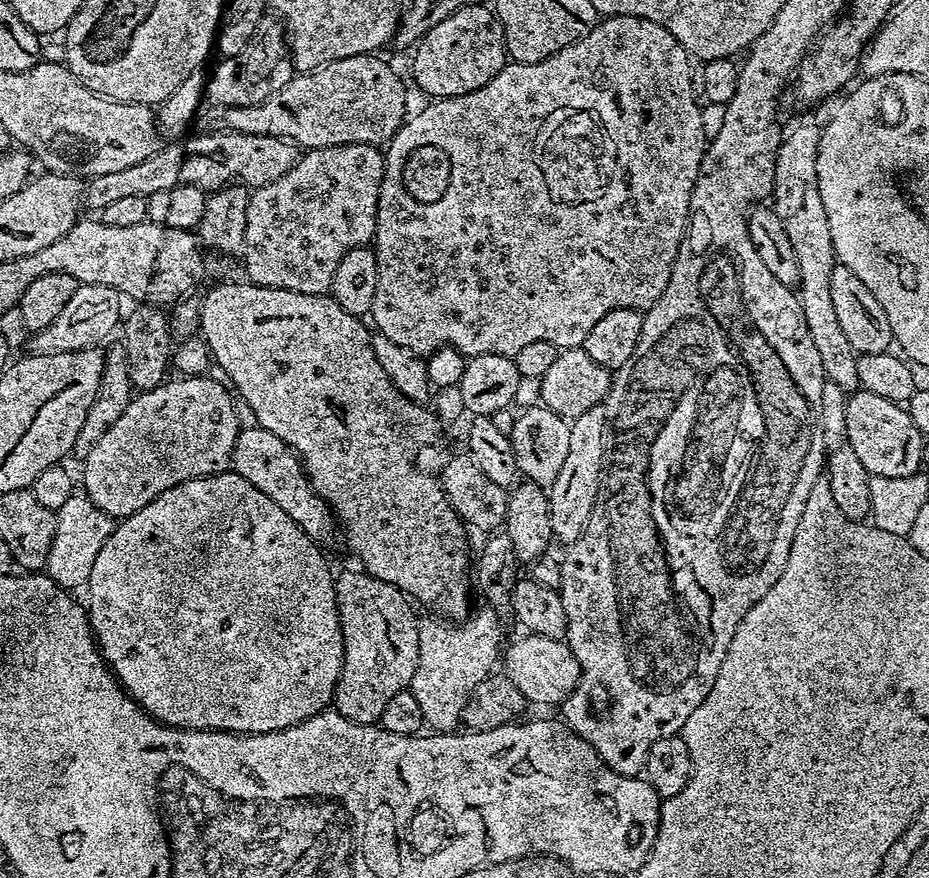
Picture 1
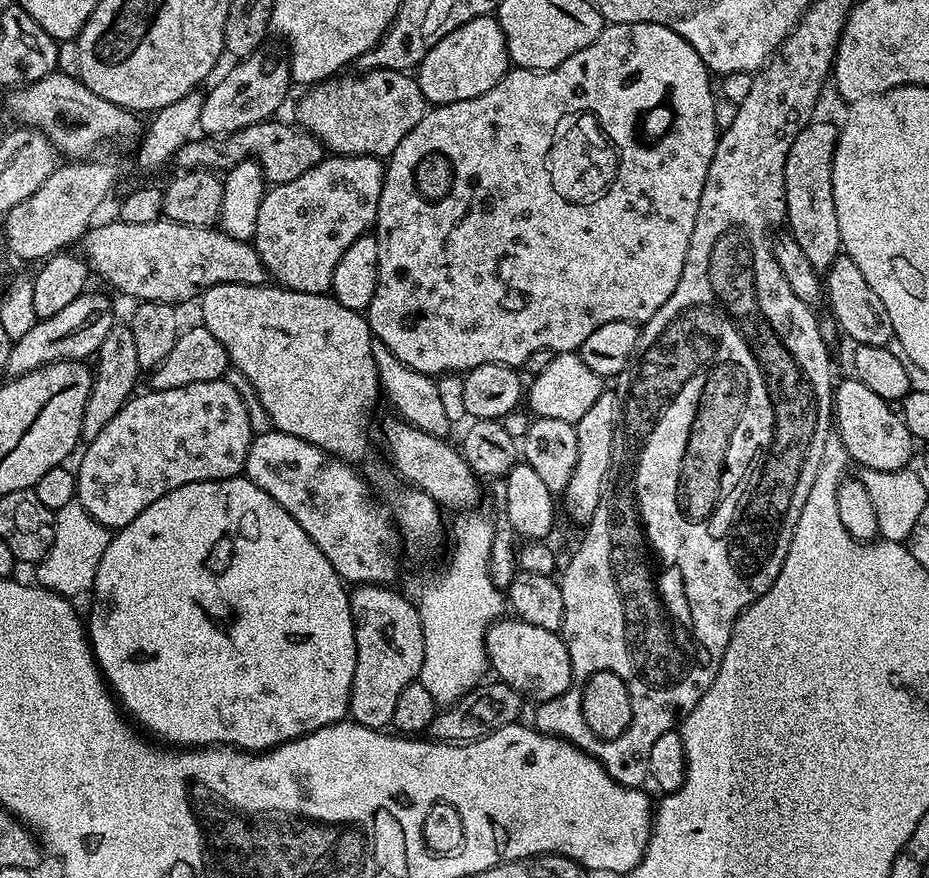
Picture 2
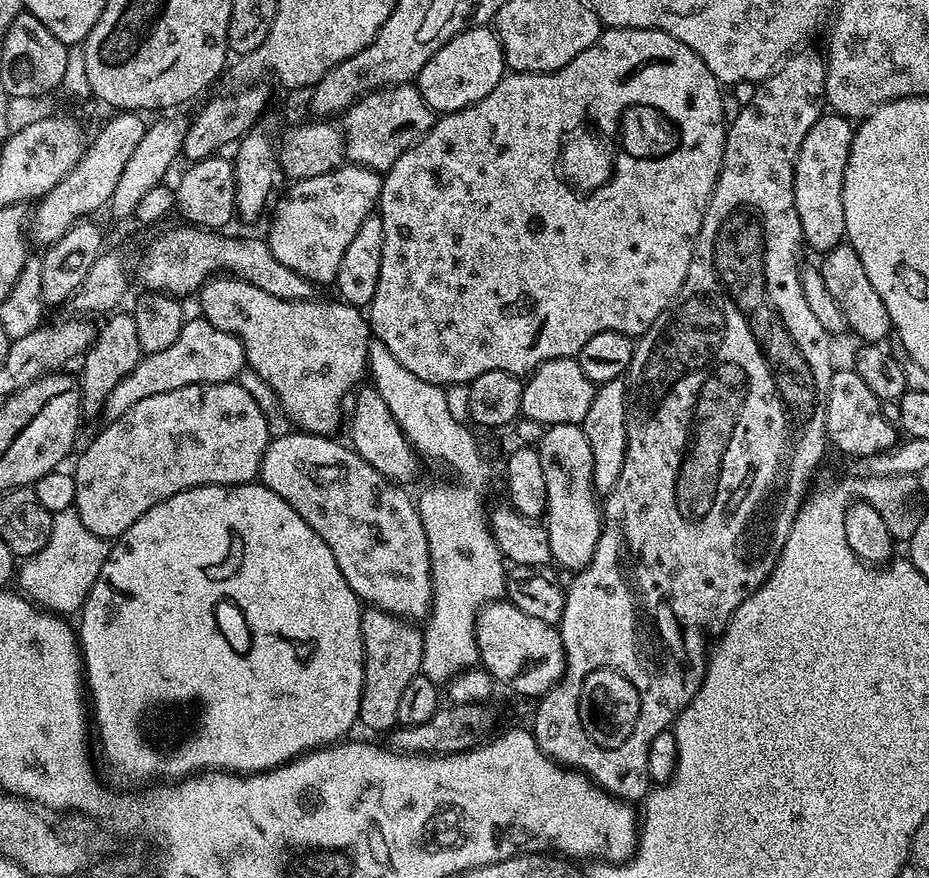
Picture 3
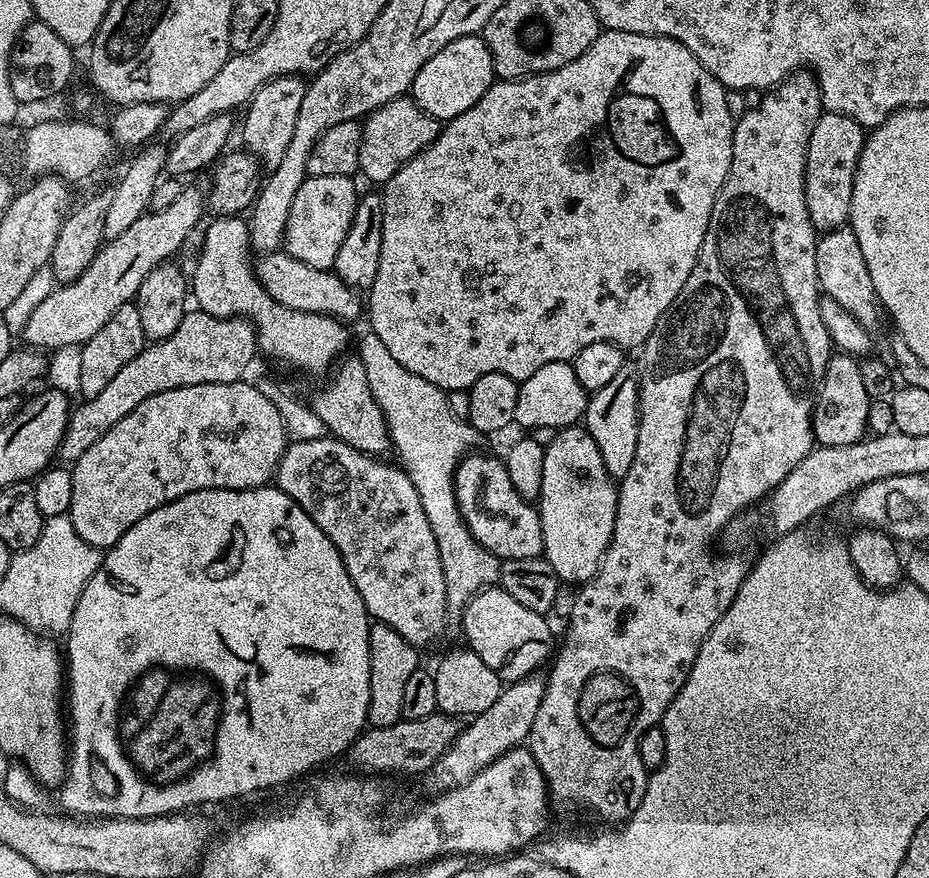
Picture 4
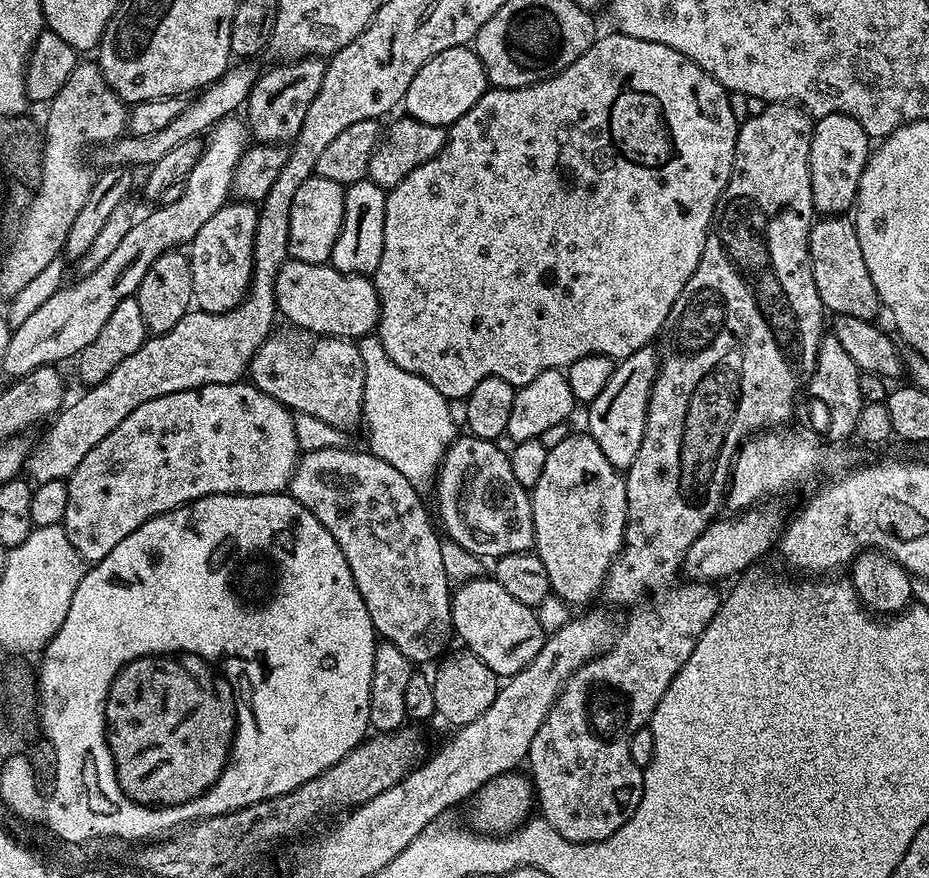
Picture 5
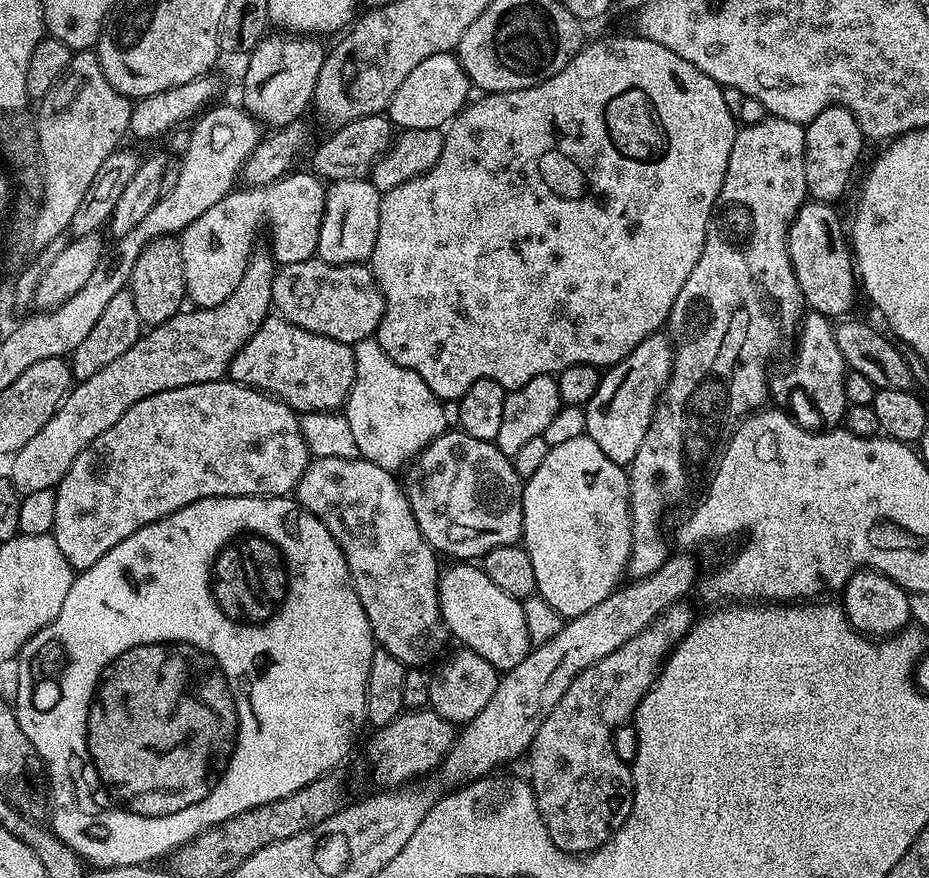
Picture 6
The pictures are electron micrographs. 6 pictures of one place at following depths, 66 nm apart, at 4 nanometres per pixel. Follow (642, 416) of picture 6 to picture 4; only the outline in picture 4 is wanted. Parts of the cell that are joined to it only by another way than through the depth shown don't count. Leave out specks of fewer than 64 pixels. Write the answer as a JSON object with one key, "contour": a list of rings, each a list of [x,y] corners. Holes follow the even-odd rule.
{"contour":[[[626,362],[606,386],[591,393],[588,409],[584,412],[583,427],[594,438],[598,454],[602,454],[602,462],[606,462],[606,470],[613,478],[623,478],[630,470],[630,462],[634,462],[640,421],[640,373],[637,365],[635,368],[632,362]]]}

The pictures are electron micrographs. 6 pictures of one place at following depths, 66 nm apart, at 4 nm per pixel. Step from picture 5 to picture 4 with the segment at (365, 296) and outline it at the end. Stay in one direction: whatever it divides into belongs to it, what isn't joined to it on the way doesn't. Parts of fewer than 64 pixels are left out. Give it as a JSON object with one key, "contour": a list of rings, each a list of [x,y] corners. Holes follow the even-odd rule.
{"contour":[[[286,251],[270,252],[259,257],[260,261],[255,261],[254,271],[256,279],[260,282],[260,287],[274,298],[282,306],[290,310],[302,310],[310,314],[322,314],[323,316],[333,316],[335,320],[353,322],[361,319],[362,300],[357,293],[342,278],[336,276],[335,271],[326,268],[311,268],[306,266],[306,262],[298,262]]]}

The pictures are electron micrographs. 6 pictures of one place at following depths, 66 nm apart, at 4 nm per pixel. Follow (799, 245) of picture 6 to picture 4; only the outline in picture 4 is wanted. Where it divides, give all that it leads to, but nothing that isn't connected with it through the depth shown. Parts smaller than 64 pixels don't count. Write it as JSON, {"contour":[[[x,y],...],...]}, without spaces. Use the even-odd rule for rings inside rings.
{"contour":[[[851,227],[834,228],[825,231],[816,242],[816,277],[820,283],[820,291],[829,296],[842,310],[847,310],[862,322],[869,330],[875,329],[880,316],[885,315],[884,305],[878,298],[878,290],[874,290],[874,282],[870,282],[870,270],[866,270],[866,258],[862,258],[862,246]]]}

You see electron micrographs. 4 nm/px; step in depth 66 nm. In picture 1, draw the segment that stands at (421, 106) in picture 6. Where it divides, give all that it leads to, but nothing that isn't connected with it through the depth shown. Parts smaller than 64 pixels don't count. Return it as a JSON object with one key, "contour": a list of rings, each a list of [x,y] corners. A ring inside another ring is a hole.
{"contour":[[[480,2],[460,8],[433,26],[419,41],[416,50],[416,84],[428,98],[470,94],[470,90],[486,86],[509,59],[504,24],[489,5],[487,8]]]}

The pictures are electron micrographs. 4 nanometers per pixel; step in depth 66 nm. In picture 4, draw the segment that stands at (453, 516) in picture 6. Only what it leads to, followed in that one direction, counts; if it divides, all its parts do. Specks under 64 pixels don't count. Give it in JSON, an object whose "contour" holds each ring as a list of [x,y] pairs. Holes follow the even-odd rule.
{"contour":[[[469,454],[461,460],[460,465],[456,467],[456,501],[460,503],[460,513],[464,515],[464,524],[470,530],[470,534],[475,540],[486,549],[487,552],[495,554],[497,560],[503,562],[512,559],[538,559],[544,554],[544,539],[542,538],[542,522],[540,521],[540,513],[529,501],[522,498],[522,494],[518,494],[518,490],[514,490],[514,482],[510,482],[510,474],[506,470],[503,459],[497,456],[476,456],[480,454]]]}

